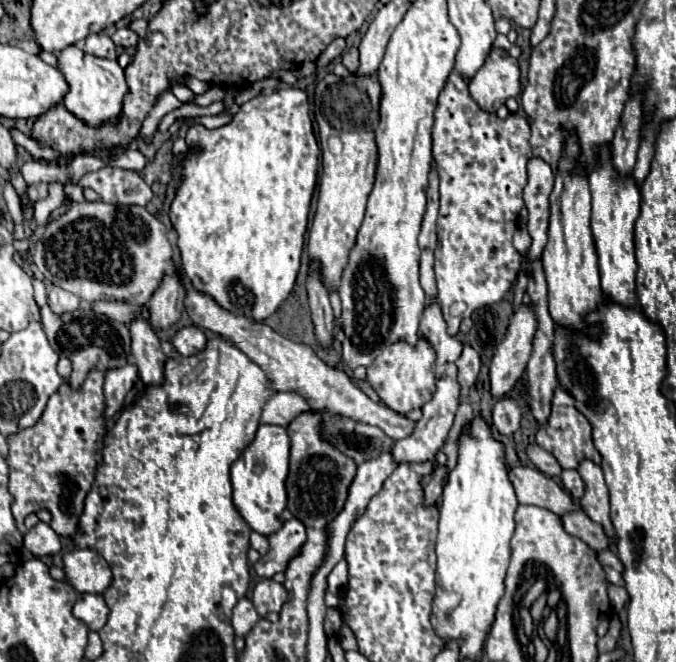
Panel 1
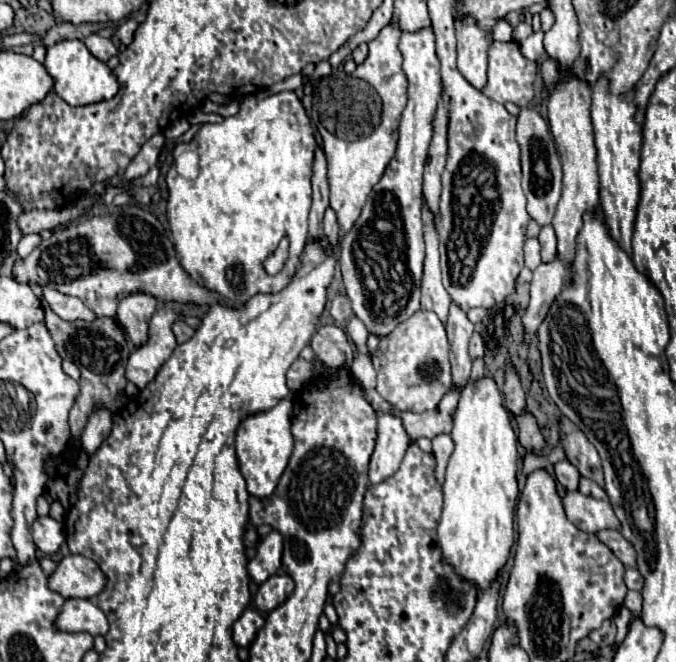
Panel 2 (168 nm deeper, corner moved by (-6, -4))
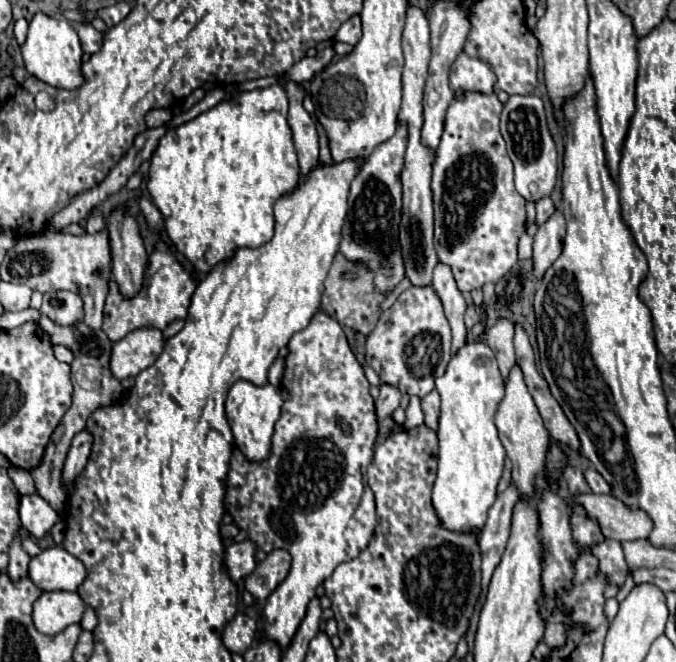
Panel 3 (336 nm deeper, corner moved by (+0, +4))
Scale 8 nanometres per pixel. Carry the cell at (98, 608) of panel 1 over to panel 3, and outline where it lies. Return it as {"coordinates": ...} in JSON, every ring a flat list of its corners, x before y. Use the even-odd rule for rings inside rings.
{"coordinates":[[42,592,32,606,32,620,38,632,54,636,70,624,78,624,84,602,76,592]]}

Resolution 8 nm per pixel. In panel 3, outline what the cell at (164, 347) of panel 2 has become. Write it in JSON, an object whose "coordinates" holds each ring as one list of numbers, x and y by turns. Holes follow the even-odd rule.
{"coordinates":[[142,328,124,336,112,346,110,372,116,380,138,376,144,368,152,366,160,356,164,338,160,330]]}

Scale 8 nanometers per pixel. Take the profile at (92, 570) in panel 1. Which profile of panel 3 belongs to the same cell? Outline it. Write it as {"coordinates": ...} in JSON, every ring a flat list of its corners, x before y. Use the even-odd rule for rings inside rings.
{"coordinates":[[52,546,30,560,28,576,40,590,76,590,86,578,86,568,62,546]]}

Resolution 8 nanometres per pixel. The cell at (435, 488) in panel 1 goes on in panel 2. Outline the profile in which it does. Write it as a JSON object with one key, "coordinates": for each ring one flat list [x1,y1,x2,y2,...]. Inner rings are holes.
{"coordinates":[[440,434,432,440,432,446,434,446,434,458,436,458,436,480,442,484,444,476,446,476,446,464,448,464,448,458,454,450,454,442,450,440,448,434]]}

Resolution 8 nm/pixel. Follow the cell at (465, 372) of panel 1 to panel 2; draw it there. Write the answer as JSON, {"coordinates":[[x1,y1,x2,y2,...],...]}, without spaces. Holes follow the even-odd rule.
{"coordinates":[[474,332,472,340,470,340,470,358,476,360,476,358,482,358,482,356,484,356,484,342,482,342,482,338]]}

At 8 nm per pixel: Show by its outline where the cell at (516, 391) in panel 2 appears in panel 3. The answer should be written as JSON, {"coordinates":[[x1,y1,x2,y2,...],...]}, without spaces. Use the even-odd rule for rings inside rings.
{"coordinates":[[496,320,486,330,486,344,492,348,492,352,498,358,498,366,502,376,508,376,508,370,514,366,514,324,510,320]]}

